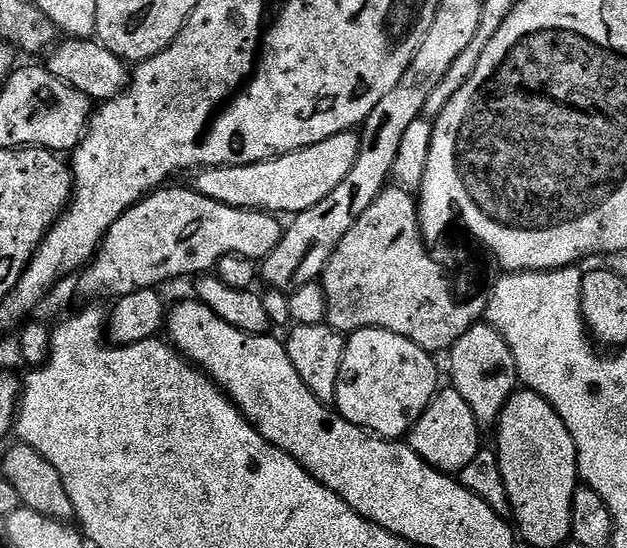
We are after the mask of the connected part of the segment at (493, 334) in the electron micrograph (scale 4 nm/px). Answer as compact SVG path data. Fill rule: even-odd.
M480 323L474 325L449 351L451 357L451 381L458 393L469 403L469 411L477 419L480 427L494 426L507 400L520 388L517 363L509 343L491 325Z

